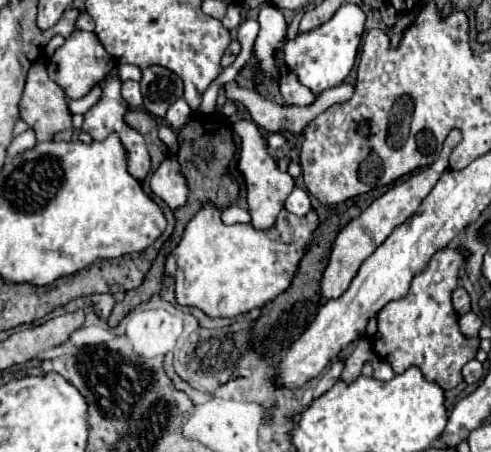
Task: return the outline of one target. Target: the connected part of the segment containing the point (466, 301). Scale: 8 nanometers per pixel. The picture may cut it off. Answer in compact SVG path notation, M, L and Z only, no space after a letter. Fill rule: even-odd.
M456 288L454 294L452 294L452 302L454 302L454 308L456 312L462 316L466 312L470 312L470 294L464 290L464 288Z

